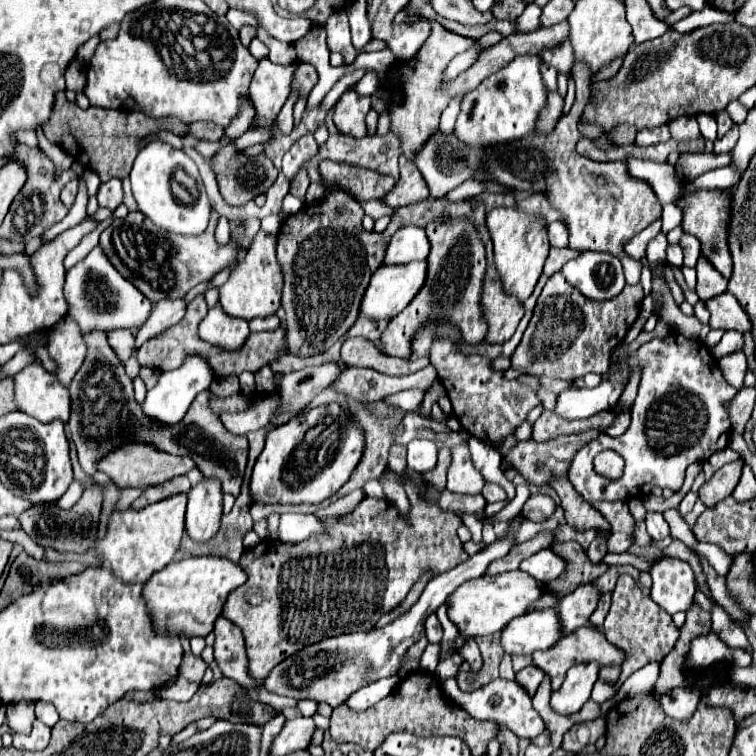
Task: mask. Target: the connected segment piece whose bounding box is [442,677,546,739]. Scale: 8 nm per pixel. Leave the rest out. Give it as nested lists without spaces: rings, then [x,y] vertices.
[[[450,677],[442,683],[442,689],[448,693],[448,697],[452,701],[458,701],[472,717],[478,717],[478,719],[488,719],[488,721],[496,721],[498,725],[504,725],[508,729],[512,729],[518,737],[526,737],[526,739],[534,739],[536,735],[540,735],[546,727],[544,727],[544,721],[542,717],[538,715],[538,711],[532,707],[532,699],[530,699],[530,693],[518,685],[518,681],[508,681],[508,679],[494,679],[490,681],[488,685],[472,691],[472,693],[466,693],[458,687],[456,683],[456,677]]]

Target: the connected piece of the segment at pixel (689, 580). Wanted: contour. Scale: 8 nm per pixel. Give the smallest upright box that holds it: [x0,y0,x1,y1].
[650,555,696,613]

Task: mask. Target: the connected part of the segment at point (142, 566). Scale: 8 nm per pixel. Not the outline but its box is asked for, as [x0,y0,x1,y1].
[96,493,188,583]

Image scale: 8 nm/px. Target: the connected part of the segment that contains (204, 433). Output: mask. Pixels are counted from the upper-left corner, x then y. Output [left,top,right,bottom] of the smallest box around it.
[68,331,248,497]

